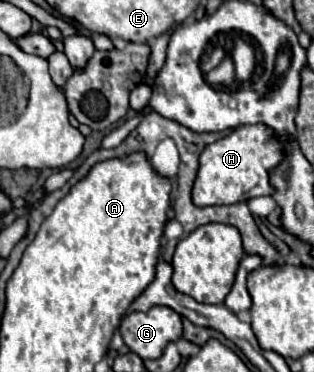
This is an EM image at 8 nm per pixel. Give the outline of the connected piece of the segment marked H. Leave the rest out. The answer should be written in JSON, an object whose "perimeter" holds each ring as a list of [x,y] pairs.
{"perimeter":[[[253,124],[253,126],[239,126],[229,136],[209,144],[199,158],[199,172],[193,184],[193,202],[197,206],[217,206],[217,204],[235,204],[235,202],[247,202],[257,196],[269,196],[275,192],[275,188],[269,182],[269,174],[285,160],[285,142],[275,136],[275,132],[265,124]]]}

